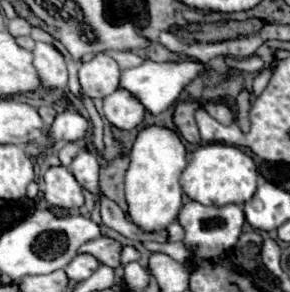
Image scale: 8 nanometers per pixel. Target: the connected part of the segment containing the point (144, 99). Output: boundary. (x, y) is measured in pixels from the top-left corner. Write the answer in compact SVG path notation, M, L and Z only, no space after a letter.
M145 60L141 66L125 70L121 74L121 82L119 86L129 90L131 94L137 94L137 98L141 100L141 104L145 106L147 112L151 114L161 114L163 110L167 110L177 98L179 94L199 76L203 76L207 70L207 66L199 60L185 60L185 62L151 62Z

